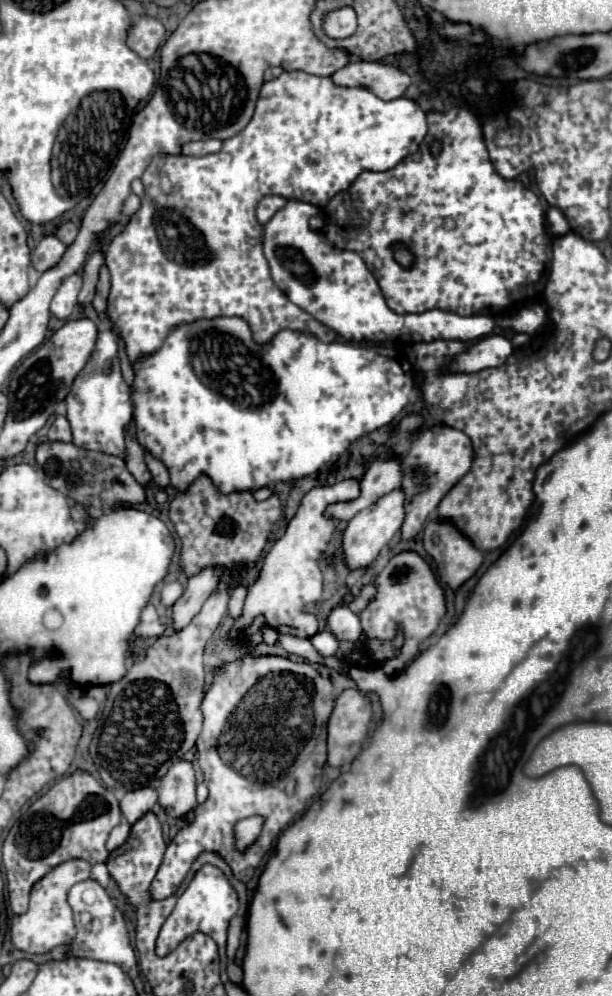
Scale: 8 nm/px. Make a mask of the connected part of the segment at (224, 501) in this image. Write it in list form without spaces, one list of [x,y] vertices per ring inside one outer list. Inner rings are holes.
[[[200,476],[186,492],[176,494],[176,498],[170,502],[170,522],[174,524],[174,530],[182,540],[182,552],[180,552],[180,568],[182,568],[182,572],[190,578],[190,576],[198,574],[204,568],[222,566],[222,568],[226,568],[230,572],[232,580],[236,582],[248,568],[252,568],[260,560],[260,554],[262,554],[262,550],[266,546],[270,528],[278,518],[280,518],[280,500],[278,500],[278,496],[272,494],[268,500],[256,502],[250,492],[220,494],[214,488],[214,484],[212,484],[212,480],[208,476]],[[204,518],[208,518],[210,522],[208,524],[202,522]]]

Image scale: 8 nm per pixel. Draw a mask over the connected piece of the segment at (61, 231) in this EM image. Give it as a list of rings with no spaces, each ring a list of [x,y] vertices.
[[[64,222],[64,224],[58,228],[58,232],[56,232],[56,236],[58,236],[64,244],[72,244],[72,240],[76,238],[76,234],[78,234],[78,226],[76,226],[74,222]]]

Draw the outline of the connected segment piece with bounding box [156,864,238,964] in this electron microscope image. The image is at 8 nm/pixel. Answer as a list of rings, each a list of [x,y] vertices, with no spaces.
[[[210,864],[202,866],[200,872],[188,884],[188,888],[182,892],[182,896],[178,898],[172,914],[162,924],[160,934],[156,938],[156,954],[168,956],[186,936],[190,936],[192,932],[204,932],[204,934],[210,934],[218,942],[218,952],[220,952],[220,958],[224,964],[226,930],[228,930],[228,922],[236,914],[236,910],[238,910],[238,896],[234,892],[234,888],[228,884],[226,876],[216,866],[210,866]]]

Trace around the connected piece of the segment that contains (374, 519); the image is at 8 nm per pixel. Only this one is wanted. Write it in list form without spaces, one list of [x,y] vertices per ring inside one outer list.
[[[392,490],[390,494],[386,494],[384,498],[374,502],[370,508],[362,510],[360,514],[356,514],[348,522],[348,526],[344,530],[344,538],[342,538],[342,552],[344,552],[346,566],[350,570],[358,570],[358,568],[370,566],[376,560],[376,556],[380,554],[380,550],[400,530],[402,522],[404,522],[404,492],[402,490]]]

